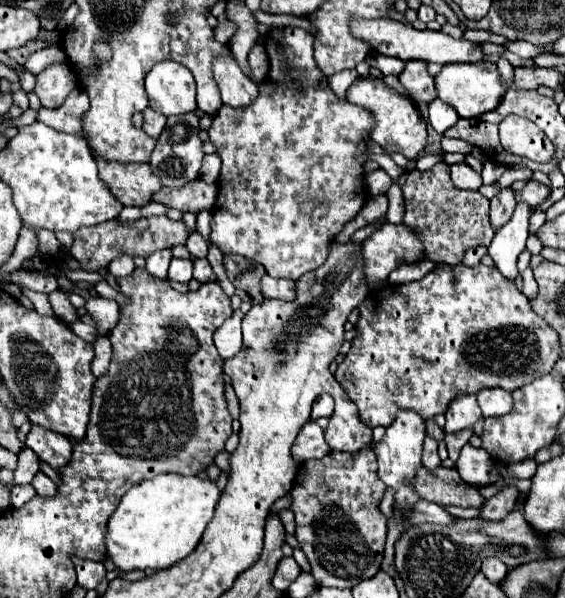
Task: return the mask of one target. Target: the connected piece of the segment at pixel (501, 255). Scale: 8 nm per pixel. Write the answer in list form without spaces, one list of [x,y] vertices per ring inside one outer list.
[[[519,201],[511,221],[507,221],[497,233],[493,243],[489,245],[489,255],[495,261],[495,267],[507,277],[517,277],[517,257],[525,249],[525,241],[529,237],[529,217],[531,205]]]

